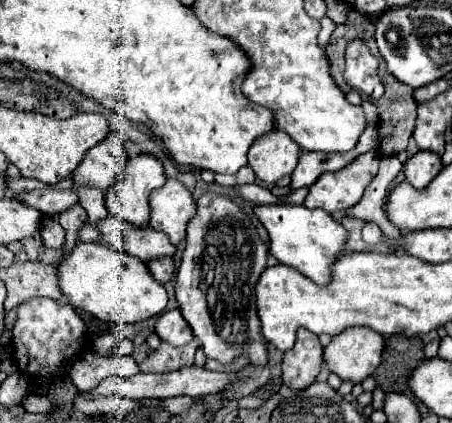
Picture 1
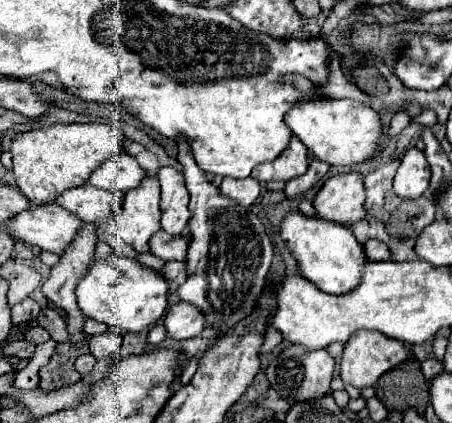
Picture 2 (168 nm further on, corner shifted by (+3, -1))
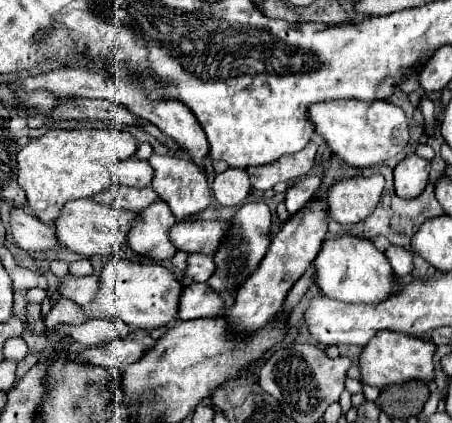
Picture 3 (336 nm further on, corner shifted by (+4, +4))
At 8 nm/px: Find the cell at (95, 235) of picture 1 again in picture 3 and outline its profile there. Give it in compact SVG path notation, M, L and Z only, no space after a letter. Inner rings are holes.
M79 259L79 261L75 261L75 263L69 265L69 271L73 275L77 275L77 277L83 277L83 275L89 275L93 271L93 267L91 267L91 263L87 259Z

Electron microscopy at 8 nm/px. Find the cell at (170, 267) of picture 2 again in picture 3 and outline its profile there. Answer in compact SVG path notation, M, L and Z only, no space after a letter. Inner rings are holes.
M191 253L187 259L187 275L193 281L207 281L215 271L215 263L213 257L209 255L199 255L199 253Z

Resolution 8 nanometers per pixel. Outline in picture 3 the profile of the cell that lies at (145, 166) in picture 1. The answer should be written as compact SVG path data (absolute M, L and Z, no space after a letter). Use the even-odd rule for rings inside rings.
M165 201L155 203L153 207L141 211L141 219L129 233L127 243L141 257L149 257L155 261L173 259L177 249L169 239L169 231L175 223L177 219L169 211L169 205Z

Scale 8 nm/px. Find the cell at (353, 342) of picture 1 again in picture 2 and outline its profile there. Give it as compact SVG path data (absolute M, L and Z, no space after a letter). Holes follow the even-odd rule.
M370 330L354 332L354 336L350 336L350 340L344 344L344 352L342 352L342 360L340 360L340 378L344 384L352 384L356 388L374 386L376 380L384 372L392 370L408 356L410 356L410 352L404 348L402 342L390 340L388 336L382 336L382 332L370 332Z

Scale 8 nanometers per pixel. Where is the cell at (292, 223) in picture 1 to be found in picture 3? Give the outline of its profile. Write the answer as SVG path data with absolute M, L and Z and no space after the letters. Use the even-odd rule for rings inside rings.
M343 235L337 241L325 241L313 265L317 269L315 283L329 299L343 303L381 303L399 291L389 259L365 237Z

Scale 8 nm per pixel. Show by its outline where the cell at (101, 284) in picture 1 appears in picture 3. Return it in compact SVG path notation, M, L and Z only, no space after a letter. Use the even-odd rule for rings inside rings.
M111 259L99 281L99 297L97 305L105 317L121 319L127 325L141 329L157 329L169 327L169 323L179 319L179 297L183 293L183 285L175 279L175 275L159 265L159 263L133 263L127 259Z

